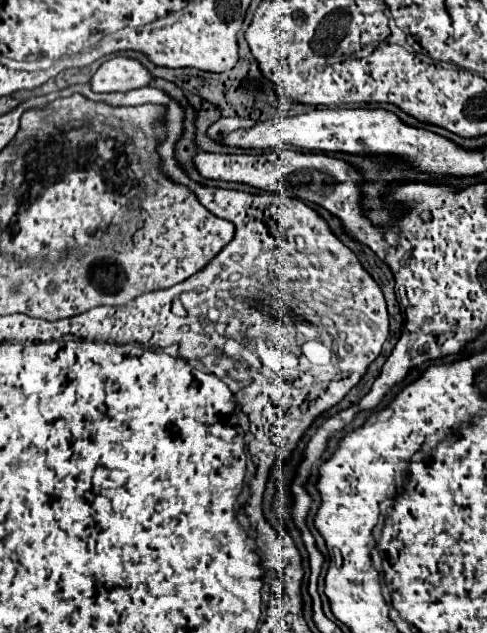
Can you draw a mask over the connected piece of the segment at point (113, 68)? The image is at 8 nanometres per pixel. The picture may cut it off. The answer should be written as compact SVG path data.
M115 56L101 64L91 78L93 92L129 92L147 86L151 74L133 58Z

